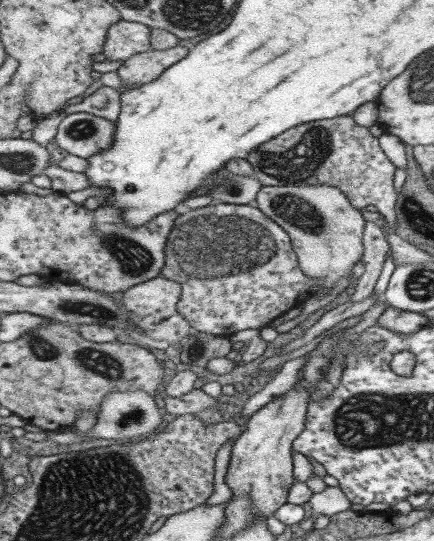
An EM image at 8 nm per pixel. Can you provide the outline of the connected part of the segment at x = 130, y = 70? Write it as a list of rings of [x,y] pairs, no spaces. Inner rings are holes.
[[[176,46],[169,50],[154,51],[136,54],[122,64],[118,74],[124,88],[142,86],[154,82],[164,70],[180,62],[189,54],[189,49],[184,46]]]

